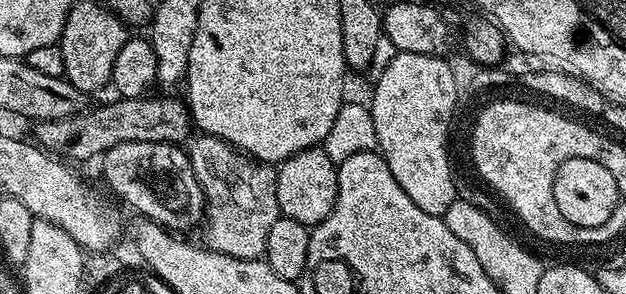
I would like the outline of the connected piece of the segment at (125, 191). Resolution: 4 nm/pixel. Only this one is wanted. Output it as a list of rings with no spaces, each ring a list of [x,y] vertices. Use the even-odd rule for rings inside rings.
[[[143,140],[142,142],[123,142],[114,146],[102,157],[104,163],[104,180],[133,208],[140,212],[141,217],[153,220],[155,224],[162,224],[169,230],[180,230],[176,228],[192,228],[196,223],[203,221],[206,216],[206,205],[204,203],[204,191],[194,178],[194,170],[190,166],[190,158],[183,147],[172,142],[162,140]]]

